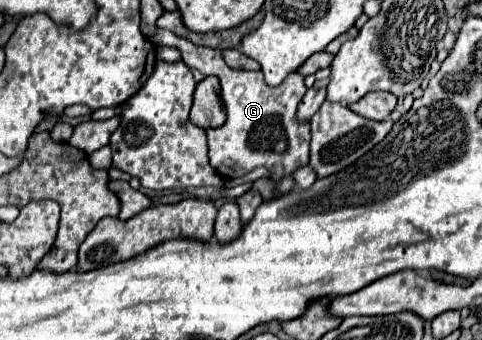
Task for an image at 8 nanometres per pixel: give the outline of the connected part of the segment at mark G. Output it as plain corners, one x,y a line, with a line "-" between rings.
159,29
157,31
157,39
153,39
155,45
167,45
167,47
177,47
183,53
183,61
187,67
199,69
203,75
215,75
221,81
221,101
227,113
227,121
217,127
217,129
207,129
207,139
209,139
209,161
211,167
223,178
243,177
245,173
253,171
255,167
265,167
271,175
271,179
277,183
283,177
289,177
293,171
297,171
299,167
305,167
309,163
309,123
297,123
295,121
295,111
299,101
303,99
307,87
303,85
303,77
299,73
293,73
285,79
285,83
281,83
281,87
269,87
263,81
261,71
237,71
231,69
225,61
219,49
209,49
209,47
199,47
193,45
191,41
173,35
171,31

